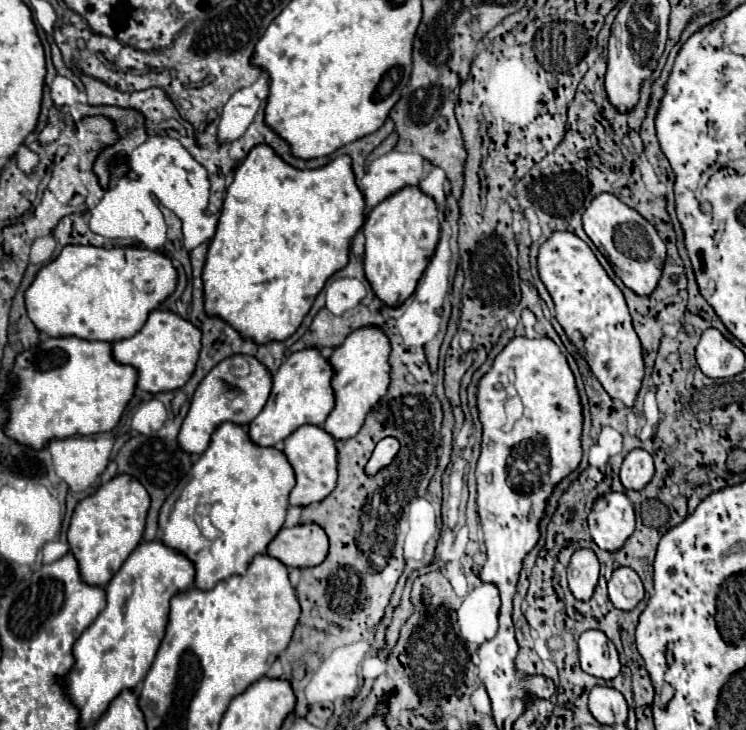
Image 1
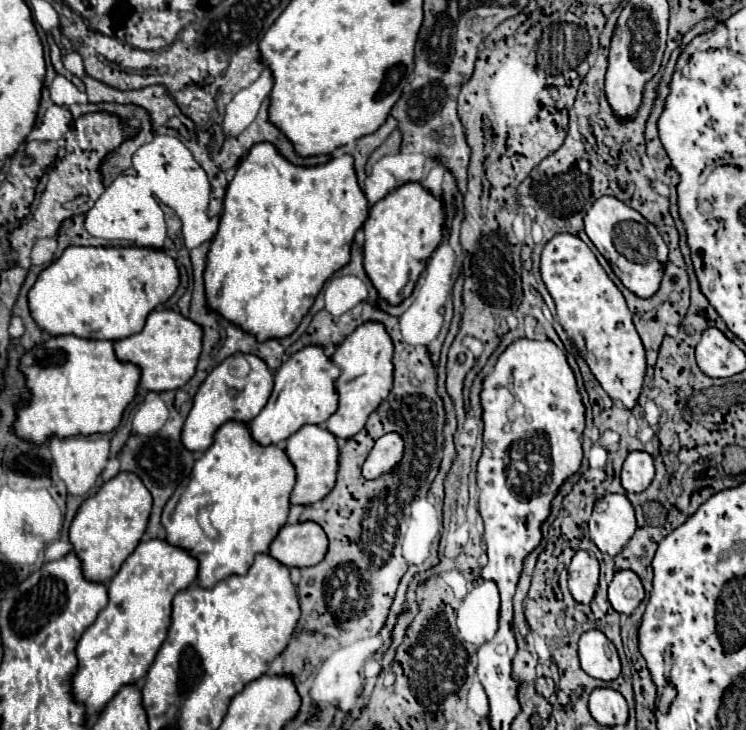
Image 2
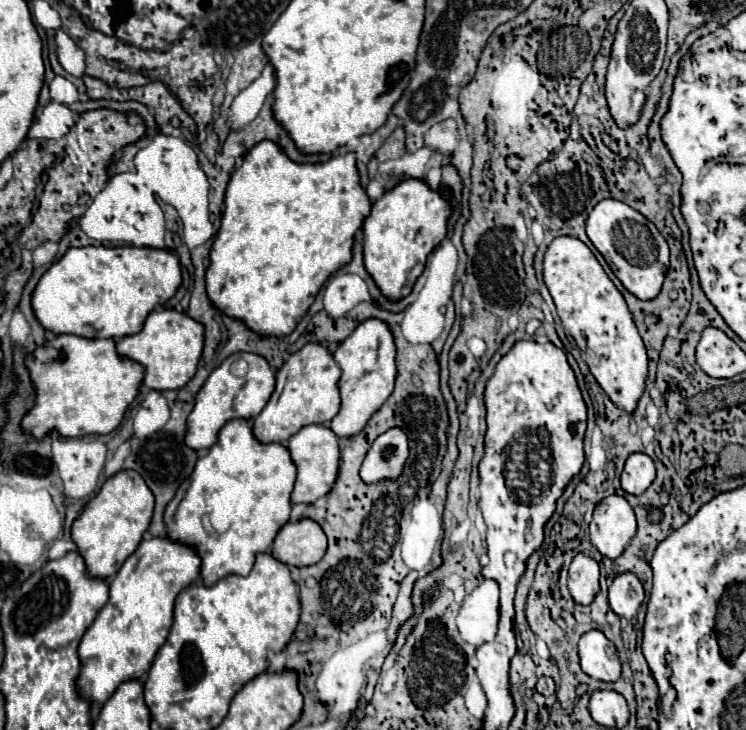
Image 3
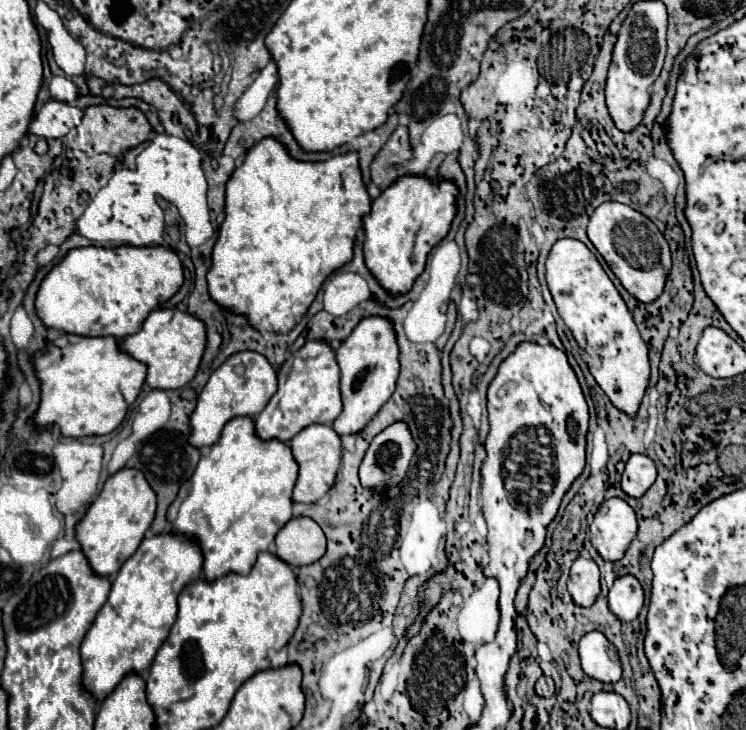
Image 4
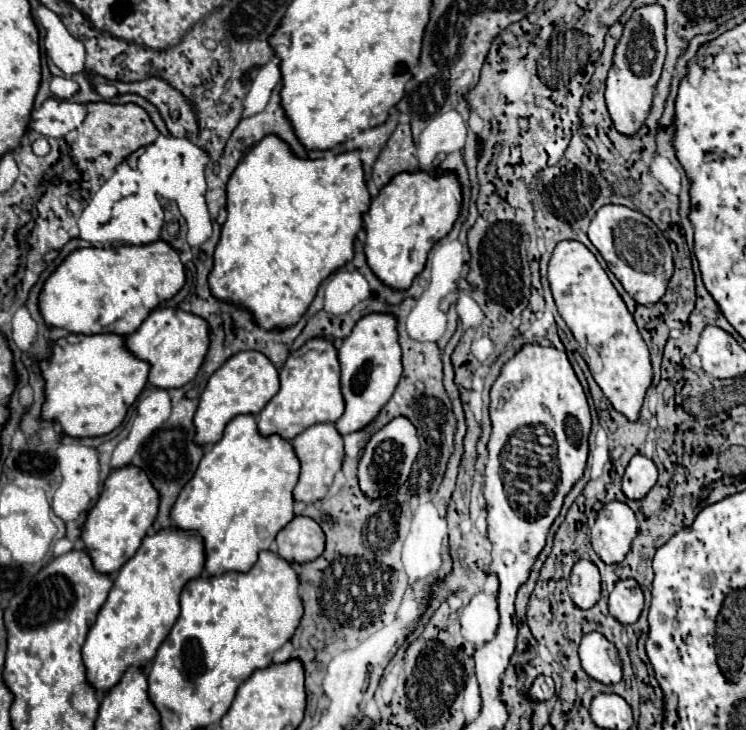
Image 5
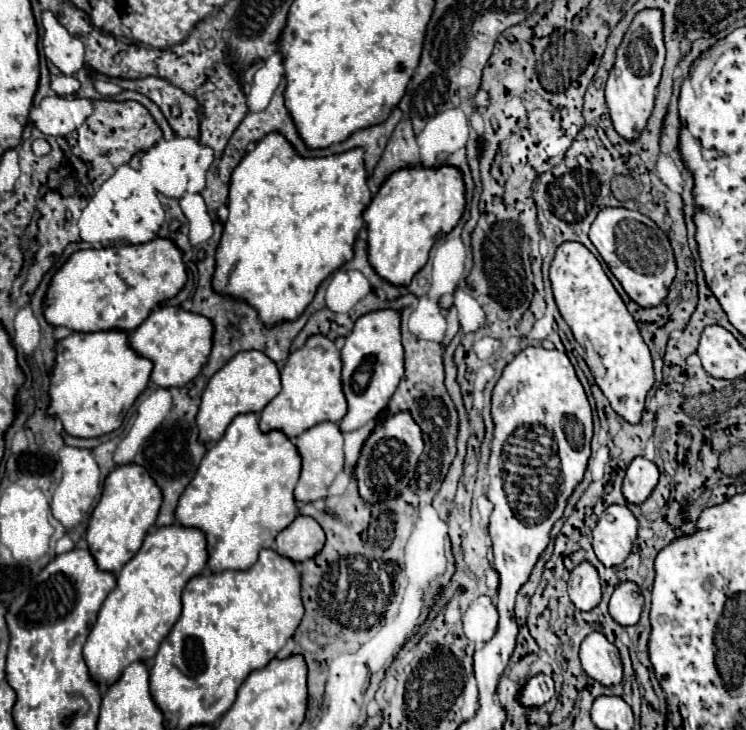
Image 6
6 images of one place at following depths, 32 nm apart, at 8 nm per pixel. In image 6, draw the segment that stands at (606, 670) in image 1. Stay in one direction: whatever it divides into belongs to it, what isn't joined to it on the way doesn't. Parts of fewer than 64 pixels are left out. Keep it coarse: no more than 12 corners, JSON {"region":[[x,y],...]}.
{"region":[[592,632],[580,646],[584,672],[604,684],[622,680],[618,648]]}

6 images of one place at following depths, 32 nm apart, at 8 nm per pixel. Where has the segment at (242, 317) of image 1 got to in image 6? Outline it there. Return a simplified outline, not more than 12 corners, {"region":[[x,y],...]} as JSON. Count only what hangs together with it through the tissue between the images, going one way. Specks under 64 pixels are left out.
{"region":[[270,132],[236,166],[216,288],[296,320],[354,256],[362,148]]}

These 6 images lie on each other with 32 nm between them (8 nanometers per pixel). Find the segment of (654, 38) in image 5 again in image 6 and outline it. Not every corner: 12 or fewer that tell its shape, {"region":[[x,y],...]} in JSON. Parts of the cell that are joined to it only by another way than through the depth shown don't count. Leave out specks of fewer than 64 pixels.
{"region":[[638,12],[606,82],[614,130],[640,138],[664,66],[660,12]]}

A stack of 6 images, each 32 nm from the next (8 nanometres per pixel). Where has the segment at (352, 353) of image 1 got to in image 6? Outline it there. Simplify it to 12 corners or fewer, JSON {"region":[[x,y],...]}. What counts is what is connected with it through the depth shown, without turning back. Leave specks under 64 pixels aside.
{"region":[[400,310],[360,316],[342,346],[356,430],[386,408],[404,376]]}

